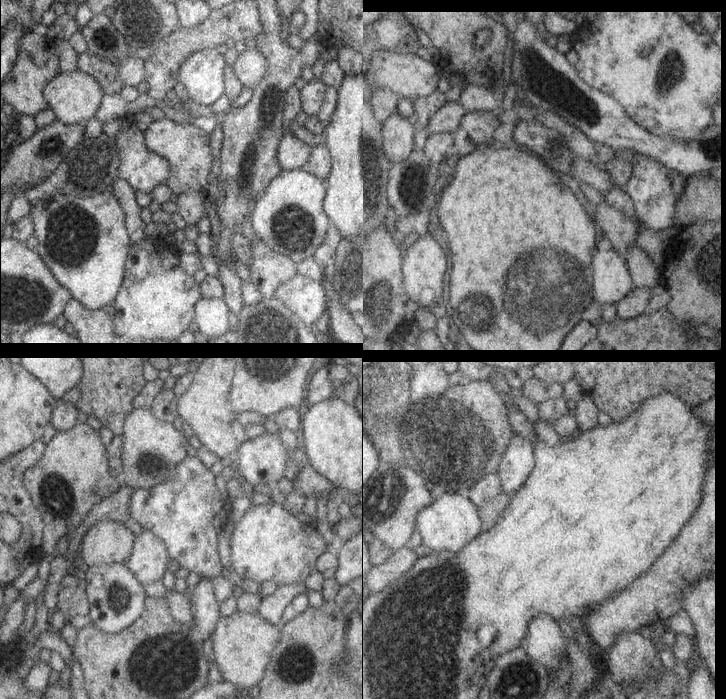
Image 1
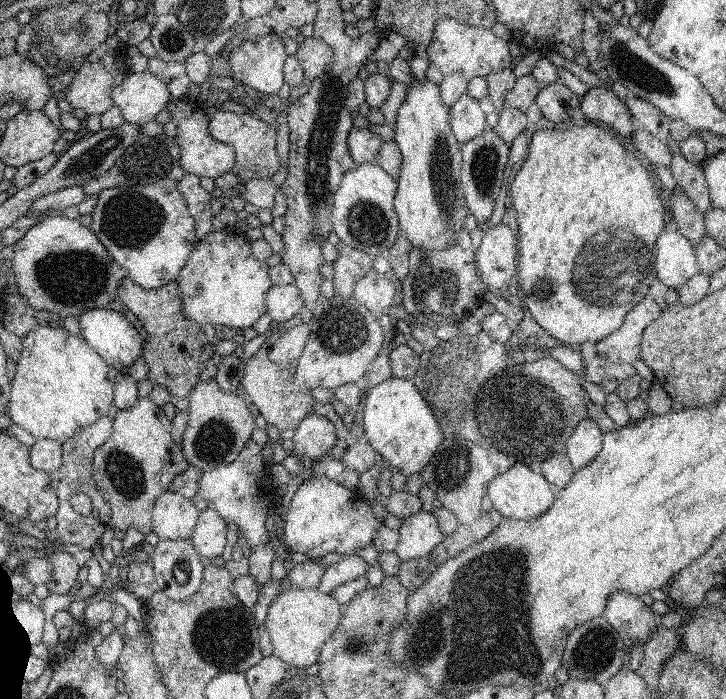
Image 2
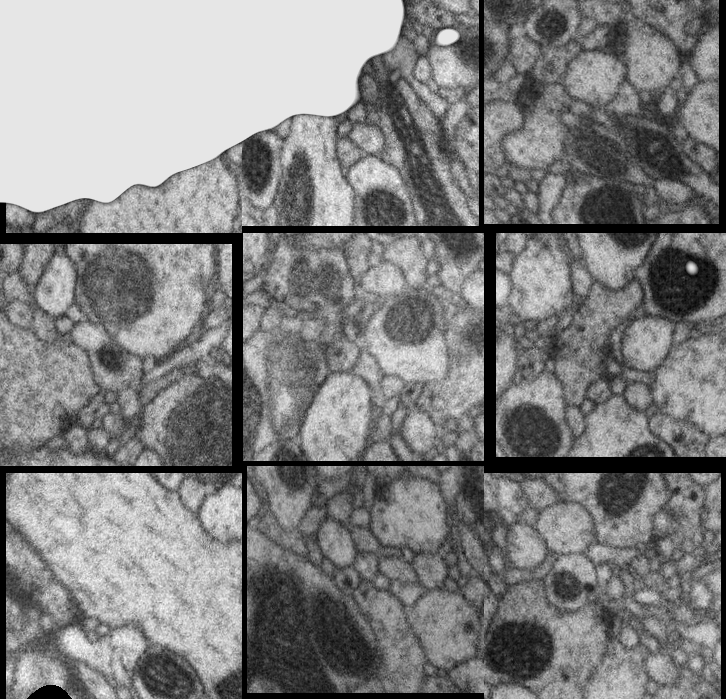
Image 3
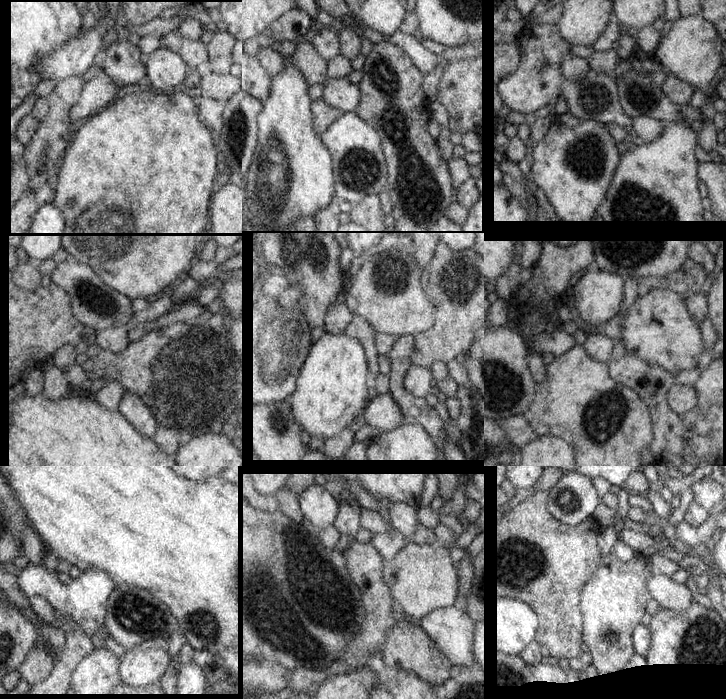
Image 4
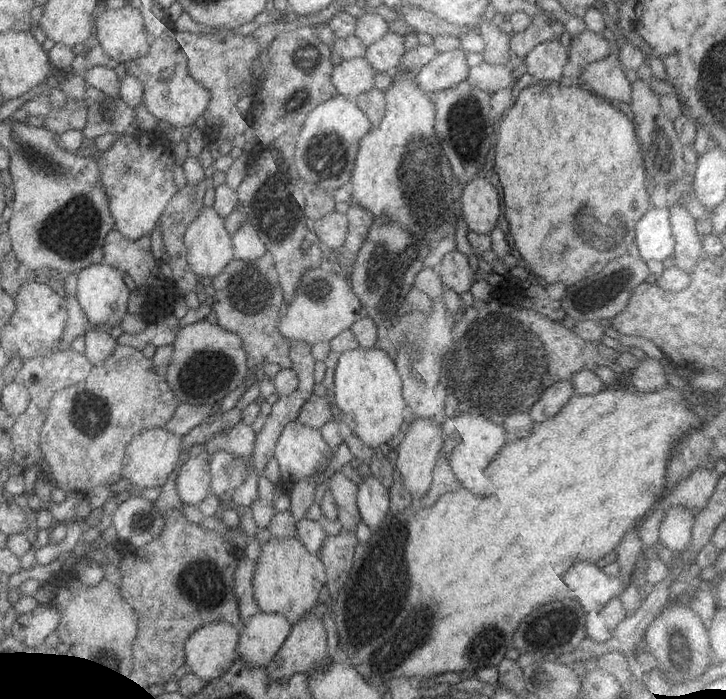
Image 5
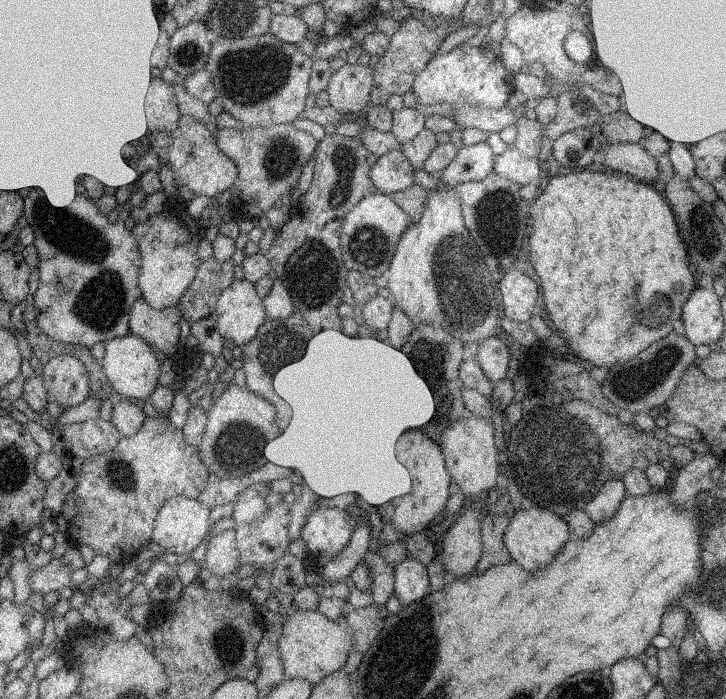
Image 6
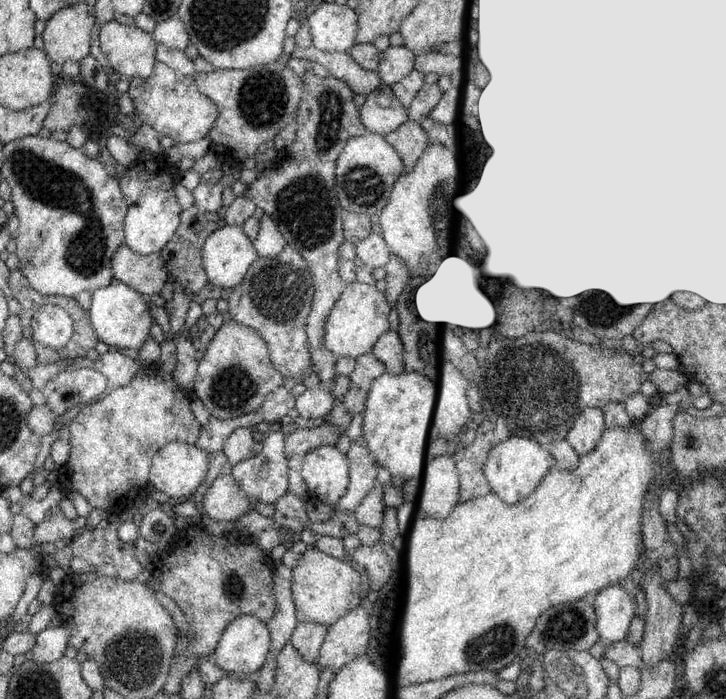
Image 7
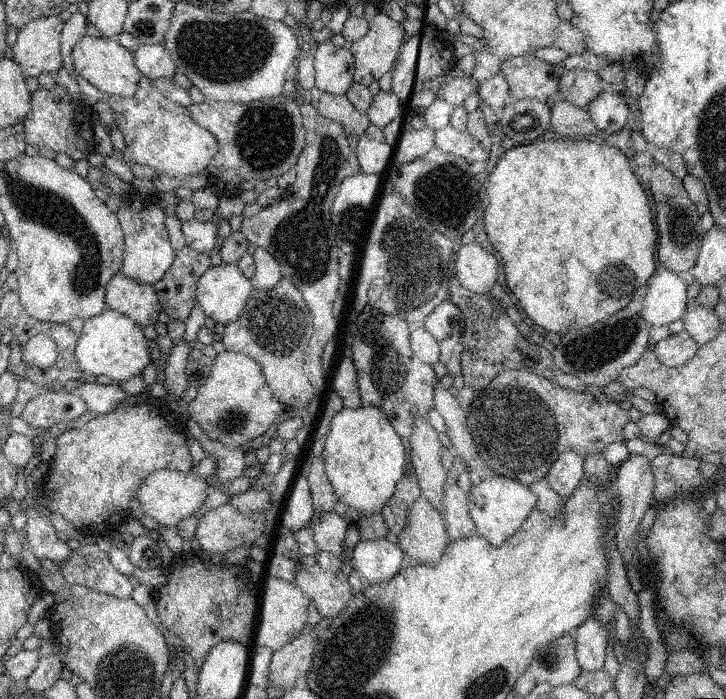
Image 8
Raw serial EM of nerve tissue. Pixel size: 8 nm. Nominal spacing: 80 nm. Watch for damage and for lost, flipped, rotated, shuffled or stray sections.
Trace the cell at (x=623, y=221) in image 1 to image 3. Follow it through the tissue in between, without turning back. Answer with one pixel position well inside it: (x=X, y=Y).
(x=34, y=256)

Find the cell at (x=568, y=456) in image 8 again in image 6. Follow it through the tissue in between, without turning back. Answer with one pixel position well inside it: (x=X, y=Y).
(x=601, y=509)

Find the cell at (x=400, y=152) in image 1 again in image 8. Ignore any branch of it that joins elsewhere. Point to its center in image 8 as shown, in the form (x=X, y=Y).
(x=412, y=145)

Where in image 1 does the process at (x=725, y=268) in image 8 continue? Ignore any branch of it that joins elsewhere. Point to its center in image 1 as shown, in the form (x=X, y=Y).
(x=651, y=186)

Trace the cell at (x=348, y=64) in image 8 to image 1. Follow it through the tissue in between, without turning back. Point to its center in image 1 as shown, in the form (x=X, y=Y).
(x=251, y=67)

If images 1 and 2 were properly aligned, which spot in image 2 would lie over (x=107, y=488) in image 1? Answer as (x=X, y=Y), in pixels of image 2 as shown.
(x=171, y=466)

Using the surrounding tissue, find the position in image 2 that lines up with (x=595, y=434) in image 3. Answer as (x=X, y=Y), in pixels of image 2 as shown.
(x=162, y=437)

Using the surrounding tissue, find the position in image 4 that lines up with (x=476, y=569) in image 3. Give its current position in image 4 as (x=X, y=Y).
(x=454, y=522)

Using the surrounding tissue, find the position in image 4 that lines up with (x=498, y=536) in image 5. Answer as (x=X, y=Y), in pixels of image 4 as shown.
(x=185, y=525)

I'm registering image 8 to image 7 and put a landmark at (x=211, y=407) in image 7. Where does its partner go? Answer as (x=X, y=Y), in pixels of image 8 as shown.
(x=206, y=438)

